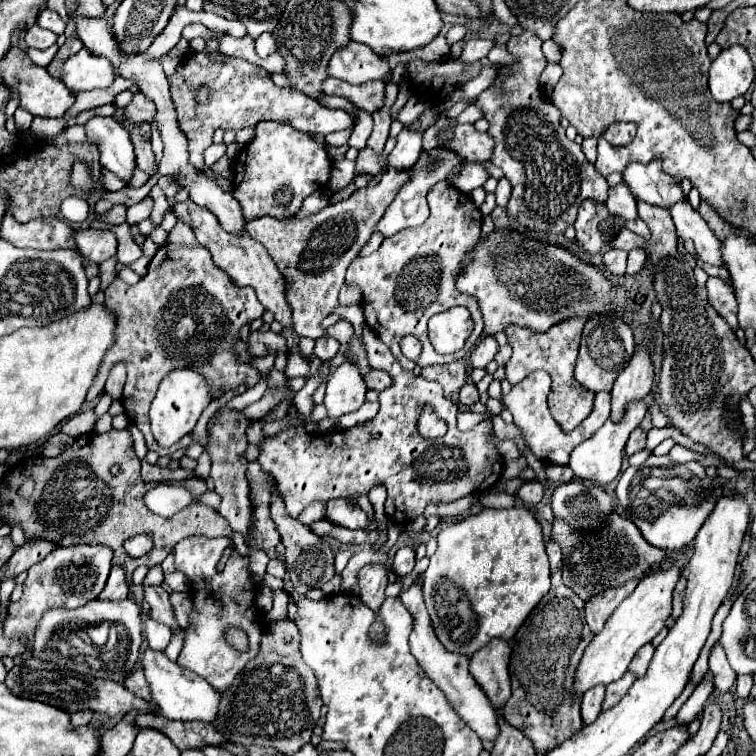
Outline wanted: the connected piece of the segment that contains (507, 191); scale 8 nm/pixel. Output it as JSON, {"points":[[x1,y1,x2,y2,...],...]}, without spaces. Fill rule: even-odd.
{"points":[[501,178,499,184,497,184,497,190,495,190,495,196,497,196,497,206,505,208,507,202,509,202,509,196,511,196,511,184,507,178]]}

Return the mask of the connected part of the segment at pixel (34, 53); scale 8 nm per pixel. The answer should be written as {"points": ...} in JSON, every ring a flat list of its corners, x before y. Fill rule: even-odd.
{"points":[[57,44,49,47,46,50,38,50,35,48,29,48,27,50,28,56,31,60,40,67,47,67,54,59,59,47]]}

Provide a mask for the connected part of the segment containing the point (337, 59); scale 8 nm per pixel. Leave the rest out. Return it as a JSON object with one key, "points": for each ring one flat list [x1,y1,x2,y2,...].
{"points":[[349,42,347,48,337,50,337,54,331,58,329,76,347,80,351,84,363,84,369,80,389,80,389,62,381,56,377,56,369,46,363,46,359,42]]}

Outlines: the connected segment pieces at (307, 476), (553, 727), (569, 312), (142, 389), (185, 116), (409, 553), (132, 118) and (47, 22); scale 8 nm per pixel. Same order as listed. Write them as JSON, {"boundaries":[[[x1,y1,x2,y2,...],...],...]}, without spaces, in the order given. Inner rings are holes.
{"boundaries":[[[367,326,363,328,363,344,365,344,367,360,369,360,371,368,385,370,393,378,393,386,389,386,387,390,383,390,379,394,381,406,379,406,377,418,373,418,371,422,367,422,363,426,349,428,345,432,317,434,317,436,309,436,305,432,303,424,297,424,297,426,289,426,285,430,277,432,275,436,263,440,259,446,259,450,261,450,259,464,265,472,273,474,273,478,277,480,279,496,285,502,285,508,289,510,291,518,297,518,313,500,327,502,331,498,357,498,357,496,367,494,373,486,383,484,387,490,387,500,385,500,387,516,397,522,413,522,417,516,423,514,423,510,429,502,453,502,457,498,483,490,485,484,489,482,489,476,491,476,491,484,501,478,503,460,501,460,495,444,487,438,487,432,493,426,491,420,483,420,473,430,461,432,457,428,457,420,455,420,457,404,443,396,443,390,437,382,417,378,417,376,413,376,413,372,403,370,399,366,399,362,393,358,391,350,383,342,379,342,379,338],[425,404,433,404,435,412,447,422,449,432,443,438,425,440,417,432,417,418]],[[555,540,547,542,547,554,551,560,551,590,535,606,535,610,529,614,527,622,515,634,515,644,513,644,511,664,509,664,513,694,507,702,507,706,503,708,503,718,511,726,515,726,523,734,527,734,527,738,531,738,531,742,535,744,537,752,553,750,555,746,565,742,565,738,571,738,571,734,575,734,583,728,581,710,579,710,581,700,573,700,569,694,569,688,573,686,573,678,575,678,575,670,577,670,577,664,581,660,581,654,585,652,585,648,593,640,593,632,589,630,589,626,585,622,585,602,579,596,575,596,573,590,567,588,561,580,563,556,561,556,561,550,559,550]],[[495,230,495,232,489,236,487,242,479,242,479,246,475,246,475,250,471,252,471,258,467,260,467,266,463,268,463,274,457,278,457,288,459,288,459,292,465,292,465,294,471,294,471,296,477,298,479,308,481,308,483,318,485,318,485,334,489,334,489,336,493,336,495,332,505,330,505,326,509,326,509,324,519,324,519,326,533,328,535,332,543,332,543,330,549,330,555,322,563,322,563,320,567,320,567,318,571,318,571,316,587,316,587,318,589,318,591,314,597,314,597,312,603,312,603,310,607,310,607,312,619,312,619,314,625,316,623,304,625,304,625,300,627,300,627,290,619,290,611,280,605,278,605,274,603,274,599,268,593,268,593,266,581,262,581,260,579,260,577,256,573,256,567,248,543,246,543,244,539,244,539,242,535,242,535,240,531,240,531,238,525,238,523,234,513,232,513,230,501,230,501,232]],[[165,244,157,250,157,254,153,256,153,260,149,262,149,270,147,274,135,284,135,286,127,286,121,278,117,278,107,290,105,290,105,304,107,310,111,310,115,314,117,326,115,326,115,342,113,346,105,352,105,358,99,366,99,372,87,392,87,400,95,400,105,386,107,374,111,370,111,366,119,360,127,362,127,382,125,382,125,390,123,390,123,406,125,406,125,414,129,416,129,420,143,432,145,436,145,444,149,450,155,450,159,456,169,456,179,448,187,448,189,444,193,444,191,436,181,438,175,446,171,448,161,448,157,446,151,428,149,428,149,404,155,398,157,386,163,380,163,374,167,374,173,368,183,368,183,366,195,366,195,370,199,370,201,374,205,374,205,378,211,382,211,390,215,390,215,398,223,396,223,394,233,394,233,390,237,390,241,384,247,384,247,388,253,388,259,382,259,372,251,366,251,364,239,364,235,354,231,352,233,342,239,338,239,328,247,322,253,322,255,318,263,316,263,306,257,302,255,290,251,288,239,288,231,282,231,278,213,264,211,254,207,248,203,246,181,246,181,244]],[[211,38,205,44,203,52,189,52,183,56,179,62,177,70,173,76,169,76,171,84,171,96,179,114,179,124,181,130,185,132,189,140,189,154,191,154,191,164,205,168,203,164,203,152,205,148,211,146,213,142,213,132,217,128,223,130,241,130,245,126,257,126,261,120,275,120,293,126,295,130,301,132,311,132,311,134,329,134,335,130,347,130,353,128,353,120,345,110,333,110,321,106,315,98,295,92,289,88,277,88,271,80,269,74,253,66,241,58,227,58,227,62,219,64,213,62,207,56,207,50,219,50,219,40],[205,86,207,88,207,104,199,104,195,100,197,90]],[[401,546,395,556,393,556,393,574,401,580,405,576,409,576,413,572,413,566,415,566,415,552,411,546]],[[135,94,133,102,123,110,123,116,127,116,129,122,141,124,141,122,149,122,155,116,155,104,153,100,149,100,145,94]],[[49,8,41,12,41,16,39,16,37,24,39,24,39,26,43,26,43,28,47,28,47,30,51,30,51,32,55,32,57,36,61,36,61,34,65,32,65,22,61,20,61,16,59,16,59,14,55,14,55,12,53,12,53,10,49,10]]]}

